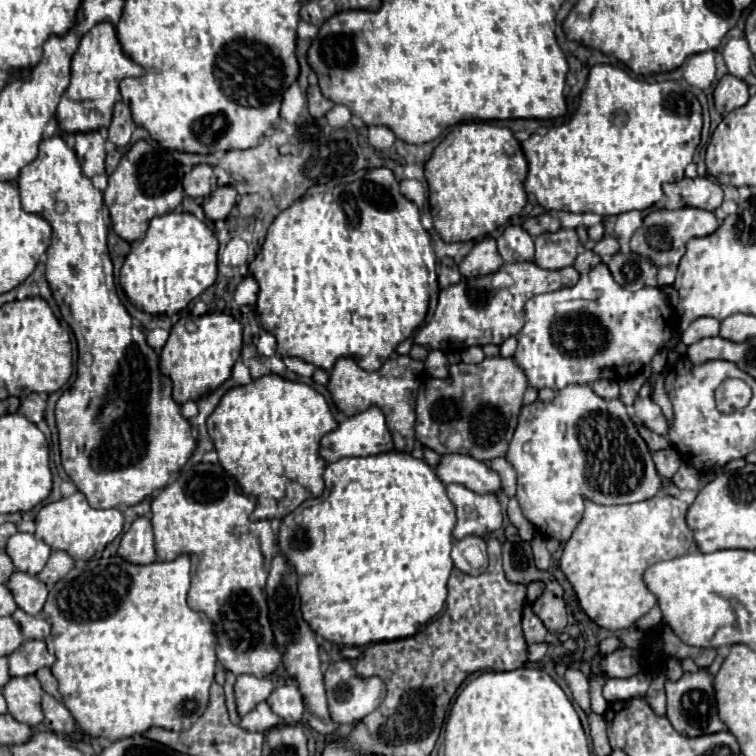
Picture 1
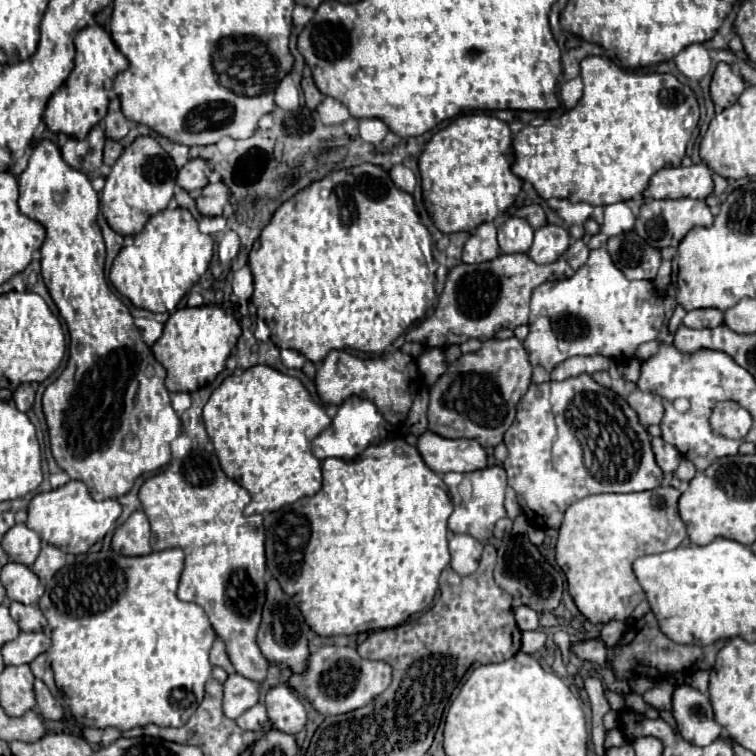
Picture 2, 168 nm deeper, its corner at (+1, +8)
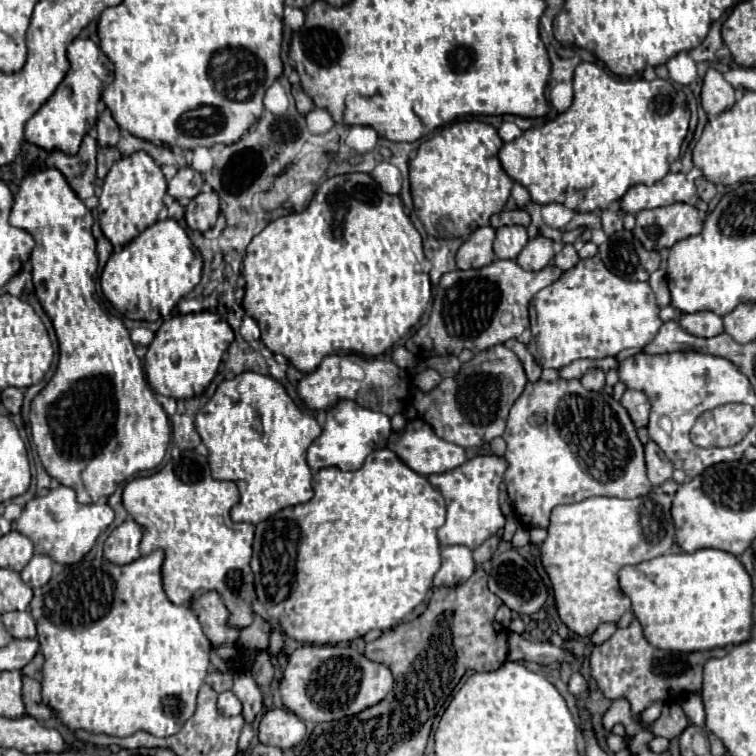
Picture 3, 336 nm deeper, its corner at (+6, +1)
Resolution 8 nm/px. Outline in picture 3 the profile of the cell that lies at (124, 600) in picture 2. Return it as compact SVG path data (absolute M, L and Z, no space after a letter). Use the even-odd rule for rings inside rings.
M156 549L150 555L140 557L128 565L114 565L114 563L108 563L106 559L102 559L102 561L84 559L80 563L66 565L32 599L30 613L36 619L38 635L42 635L40 649L46 657L44 667L42 667L42 703L48 705L54 711L54 715L68 729L84 729L88 733L96 733L96 735L104 733L104 735L112 735L112 737L128 737L136 731L146 731L146 733L152 733L156 737L168 737L168 735L174 735L176 731L180 731L180 727L192 717L192 713L196 709L198 689L204 683L204 677L206 677L208 667L210 667L212 645L206 639L206 635L202 633L202 627L200 627L194 611L188 605L174 605L166 597L166 593L162 589L162 575L160 575L162 561L164 561L164 551L160 551L160 549Z

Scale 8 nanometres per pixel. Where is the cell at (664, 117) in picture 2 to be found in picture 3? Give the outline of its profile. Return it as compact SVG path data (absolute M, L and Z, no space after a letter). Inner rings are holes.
M580 63L574 71L574 103L570 109L542 127L524 131L512 143L504 143L500 163L514 181L528 189L538 205L562 203L580 213L606 209L608 203L618 201L632 185L654 185L668 173L688 133L688 113L686 95L664 79L618 79L596 63Z

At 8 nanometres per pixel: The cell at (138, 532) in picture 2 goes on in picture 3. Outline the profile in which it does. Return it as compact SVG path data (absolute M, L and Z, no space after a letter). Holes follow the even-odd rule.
M126 519L122 525L118 525L104 543L104 557L110 563L126 565L140 557L140 539L142 529L134 519Z

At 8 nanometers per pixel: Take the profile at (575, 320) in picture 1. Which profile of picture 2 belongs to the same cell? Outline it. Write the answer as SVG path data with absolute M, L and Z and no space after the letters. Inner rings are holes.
M605 248L591 250L589 260L565 280L555 280L549 284L541 284L541 288L533 290L531 296L531 314L529 314L529 334L523 340L523 346L529 354L529 362L533 366L543 366L551 372L557 364L573 356L607 356L611 360L629 360L635 356L639 344L655 340L663 328L665 308L663 298L657 292L655 284L649 280L627 280L621 270L615 268L611 256Z

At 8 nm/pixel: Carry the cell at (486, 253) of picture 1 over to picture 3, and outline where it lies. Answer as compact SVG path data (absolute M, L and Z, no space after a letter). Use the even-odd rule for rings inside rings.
M480 227L476 229L468 241L462 243L462 247L456 253L456 265L458 269L480 269L494 261L494 229L492 227Z

